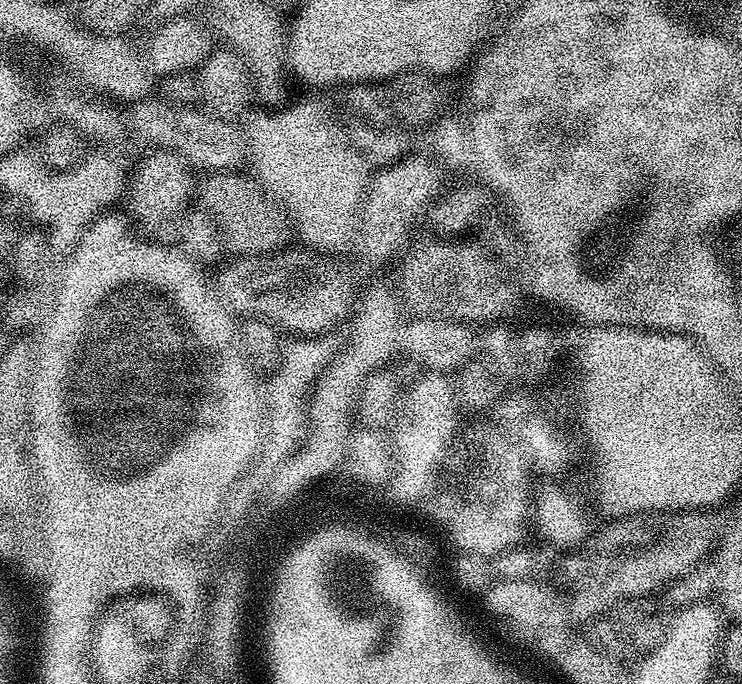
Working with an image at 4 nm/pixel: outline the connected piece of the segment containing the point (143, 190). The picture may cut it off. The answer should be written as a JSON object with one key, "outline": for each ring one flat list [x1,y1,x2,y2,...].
{"outline":[[162,147,151,149,138,166,128,186,129,213,139,231,155,243,177,245,183,239,185,215,192,206,196,192,191,169,175,152]]}

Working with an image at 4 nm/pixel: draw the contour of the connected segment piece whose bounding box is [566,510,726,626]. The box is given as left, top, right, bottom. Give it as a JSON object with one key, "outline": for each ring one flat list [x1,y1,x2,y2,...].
{"outline":[[716,510,633,512,609,519,608,525,591,537,592,549,586,552,586,578,574,585,572,601,569,599,566,604,569,621,587,626,627,600,655,597,678,578,690,574,690,570,701,567,707,561,704,559,713,555,726,527,725,517,718,513]]}

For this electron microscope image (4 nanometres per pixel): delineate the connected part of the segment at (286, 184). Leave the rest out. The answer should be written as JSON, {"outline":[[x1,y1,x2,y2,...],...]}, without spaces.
{"outline":[[300,100,279,110,252,110,243,121,242,133,247,141,247,163,252,164,255,179,288,211,288,219,298,240,300,236,299,243,317,252,337,254,351,242,352,235,357,235,360,206,368,191,370,168,352,144,333,109,329,105,328,108,316,100]]}

